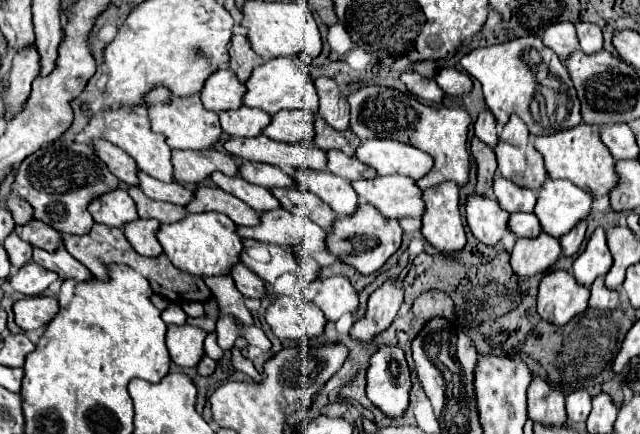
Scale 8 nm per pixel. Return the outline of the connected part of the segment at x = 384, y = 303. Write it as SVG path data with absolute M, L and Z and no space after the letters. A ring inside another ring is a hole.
M392 280L384 282L368 300L368 310L364 314L364 318L360 318L352 330L350 330L350 338L358 340L358 342L372 342L374 336L382 334L384 330L390 328L398 308L402 306L402 290L394 286Z

